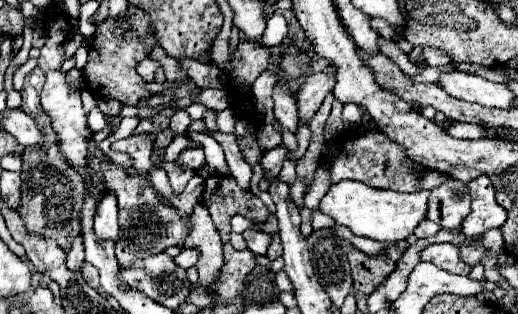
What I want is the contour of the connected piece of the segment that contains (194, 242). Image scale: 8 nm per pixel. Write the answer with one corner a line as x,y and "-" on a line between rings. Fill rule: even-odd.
197,204
189,216
189,234
183,246
199,250
199,286
207,288
213,280
217,280
223,268
223,244
209,210
203,204

